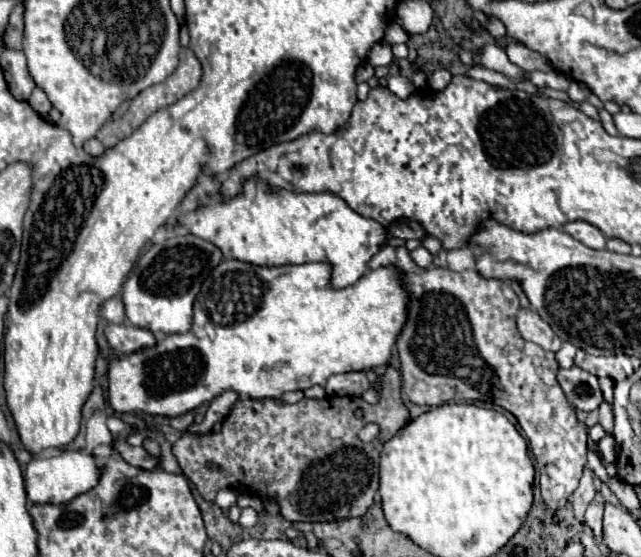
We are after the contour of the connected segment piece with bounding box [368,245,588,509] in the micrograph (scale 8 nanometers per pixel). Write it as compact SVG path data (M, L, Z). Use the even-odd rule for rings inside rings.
M390 245L380 249L380 253L376 253L368 263L370 269L382 265L396 265L402 271L402 275L410 275L408 321L396 343L402 363L404 393L408 395L408 399L414 405L442 405L448 401L456 401L456 403L488 401L510 411L518 419L522 431L526 433L532 445L532 453L540 469L540 487L542 487L544 503L550 509L564 507L570 495L576 491L578 481L582 477L582 469L586 465L588 427L578 425L576 411L568 405L556 381L558 363L554 359L554 353L544 351L542 347L528 343L520 337L516 329L516 313L520 303L516 293L512 291L510 280L486 279L478 271L454 273L442 267L420 269L410 259L406 247L390 247Z

